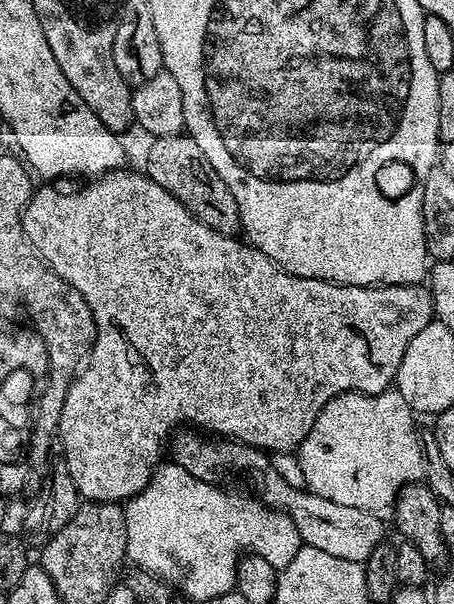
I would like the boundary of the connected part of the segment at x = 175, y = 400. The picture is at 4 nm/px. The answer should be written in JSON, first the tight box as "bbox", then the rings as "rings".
{"bbox":[21,167,434,502],"rings":[[[129,167],[113,170],[94,177],[82,189],[60,189],[60,184],[45,183],[34,188],[33,198],[27,203],[21,222],[25,234],[42,259],[64,281],[71,283],[87,299],[97,324],[97,341],[87,364],[74,377],[63,403],[63,415],[57,424],[61,445],[65,448],[63,459],[71,467],[75,487],[86,502],[128,502],[149,486],[155,470],[162,464],[161,452],[166,452],[171,434],[182,423],[188,423],[201,431],[208,431],[221,439],[232,439],[264,449],[273,455],[289,455],[300,449],[307,431],[315,423],[319,411],[340,393],[383,393],[396,382],[399,363],[403,363],[403,351],[419,331],[434,320],[433,300],[424,284],[415,285],[336,285],[334,281],[320,281],[310,277],[296,277],[286,273],[277,262],[263,251],[236,236],[228,237],[195,219],[171,191],[159,187],[144,172],[132,173]]]}

